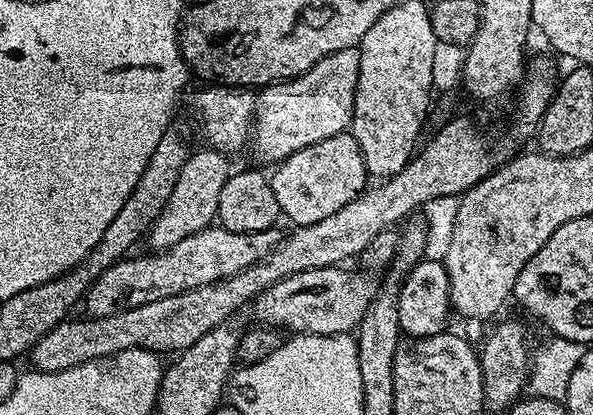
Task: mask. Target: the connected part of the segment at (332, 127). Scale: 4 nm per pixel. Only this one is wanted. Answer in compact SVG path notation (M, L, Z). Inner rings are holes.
M357 48L339 50L311 66L294 80L262 87L256 93L257 114L251 137L251 148L268 166L276 166L291 154L323 138L346 131L353 119L353 99L359 82L359 58Z

